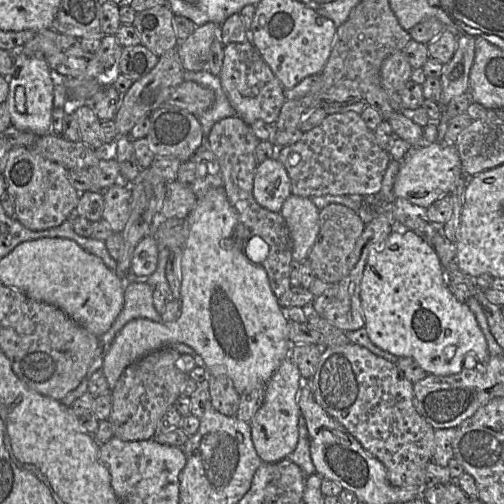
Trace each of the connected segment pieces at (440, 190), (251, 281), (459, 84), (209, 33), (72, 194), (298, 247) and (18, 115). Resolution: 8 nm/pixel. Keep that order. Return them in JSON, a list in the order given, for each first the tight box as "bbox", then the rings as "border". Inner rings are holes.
[{"bbox":[393,142,465,208],"border":[[[434,142],[414,147],[402,160],[393,186],[396,198],[428,208],[444,195],[450,195],[458,178],[465,175],[460,156],[453,144]]]},{"bbox":[102,187,290,395],"border":[[[223,187],[209,190],[198,200],[187,216],[189,235],[181,262],[180,317],[170,323],[157,323],[146,318],[128,322],[117,334],[103,359],[102,371],[110,392],[123,371],[135,361],[163,347],[183,343],[191,347],[202,360],[209,375],[226,374],[241,395],[247,388],[267,384],[283,360],[290,356],[289,319],[274,295],[266,270],[251,262],[245,254],[243,232],[236,210],[230,204]]]},{"bbox":[438,35,476,108],"border":[[[458,35],[454,56],[449,63],[443,66],[440,76],[442,95],[438,104],[443,108],[456,96],[468,93],[475,48],[476,38],[469,35]]]},{"bbox":[177,22,221,71],"border":[[[208,22],[177,46],[179,58],[186,71],[201,71],[207,68],[207,61],[213,41],[220,41],[221,25]]]},{"bbox":[2,147,80,231],"border":[[[14,147],[10,150],[2,176],[6,192],[15,204],[15,218],[24,227],[33,231],[54,228],[75,213],[80,193],[70,184],[68,171],[44,158],[32,147]]]},{"bbox":[281,194,320,263],"border":[[[291,194],[283,203],[281,215],[285,219],[292,241],[292,258],[300,263],[307,260],[319,233],[320,210],[311,198]]]},{"bbox":[5,52,56,137],"border":[[[18,52],[13,53],[13,72],[8,77],[9,93],[5,101],[11,125],[20,131],[29,131],[41,137],[51,133],[51,115],[53,111],[54,85],[56,75],[49,68],[44,58],[27,57]],[[23,87],[26,98],[26,110],[19,112],[15,105],[16,88]]]}]

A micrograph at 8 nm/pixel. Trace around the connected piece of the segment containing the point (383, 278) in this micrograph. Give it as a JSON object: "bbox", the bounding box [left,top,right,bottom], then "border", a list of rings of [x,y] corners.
{"bbox":[361,228,491,376],"border":[[[395,228],[368,255],[361,281],[361,304],[369,339],[377,347],[397,357],[415,359],[428,373],[438,376],[458,374],[466,355],[486,363],[491,355],[475,314],[451,293],[445,271],[433,246],[412,230]]]}

